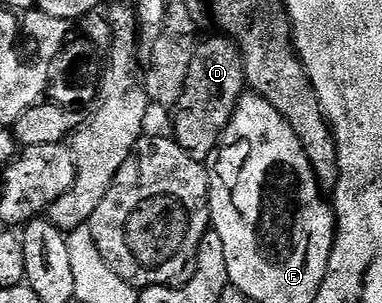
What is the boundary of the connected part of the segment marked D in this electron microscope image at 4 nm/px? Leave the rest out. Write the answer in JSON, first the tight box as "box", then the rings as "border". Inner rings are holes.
{"box":[171,38,247,161],"border":[[[220,38],[209,39],[206,43],[205,40],[198,42],[195,53],[191,57],[191,69],[187,69],[187,79],[183,85],[183,91],[177,101],[177,106],[171,111],[171,115],[173,115],[171,138],[177,142],[179,149],[183,149],[183,153],[202,161],[208,160],[213,150],[216,149],[221,134],[227,129],[227,125],[235,113],[238,101],[247,91],[245,61],[241,58],[241,50],[232,39]]]}

